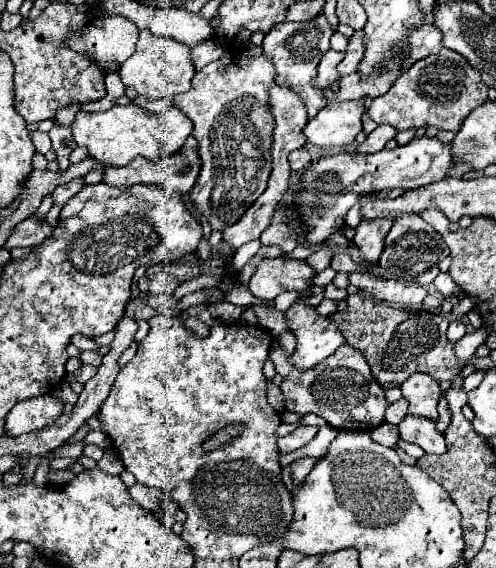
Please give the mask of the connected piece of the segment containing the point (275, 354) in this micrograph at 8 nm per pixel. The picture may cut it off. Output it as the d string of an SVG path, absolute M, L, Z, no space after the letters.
M344 343L342 347L336 349L336 353L320 361L318 367L310 367L306 371L292 367L292 355L280 347L270 351L270 359L276 365L276 371L284 379L280 389L286 399L286 411L292 411L298 415L316 413L322 419L326 419L328 425L336 429L348 429L348 431L354 431L354 429L372 431L378 425L382 425L384 411L388 407L384 389L372 377L370 367L364 361L364 355L360 355L352 345Z

